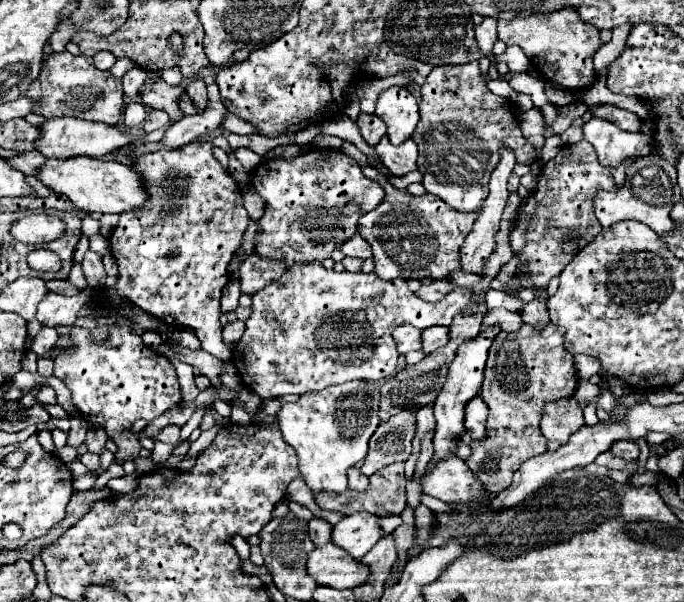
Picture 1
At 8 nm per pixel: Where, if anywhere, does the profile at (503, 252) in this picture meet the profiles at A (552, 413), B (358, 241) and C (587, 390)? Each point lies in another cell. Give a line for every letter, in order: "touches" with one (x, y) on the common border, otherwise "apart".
A: apart
B: apart
C: apart

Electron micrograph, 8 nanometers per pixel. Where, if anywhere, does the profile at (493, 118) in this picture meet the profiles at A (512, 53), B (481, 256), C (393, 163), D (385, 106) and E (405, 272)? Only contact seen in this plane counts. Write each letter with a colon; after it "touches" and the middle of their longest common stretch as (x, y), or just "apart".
A: apart
B: touches (494, 168)
C: touches (417, 152)
D: touches (418, 120)
E: touches (449, 205)

